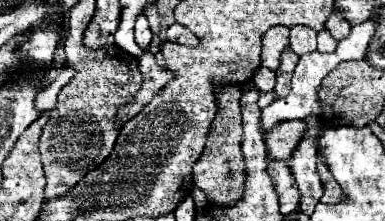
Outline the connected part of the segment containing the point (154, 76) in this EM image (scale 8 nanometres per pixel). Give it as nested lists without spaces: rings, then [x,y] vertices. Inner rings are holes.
[[[146,51],[140,57],[140,67],[142,67],[142,75],[144,75],[144,85],[136,93],[134,101],[130,105],[126,105],[122,109],[122,113],[118,113],[120,123],[124,123],[130,117],[134,117],[134,113],[138,113],[138,109],[142,109],[142,105],[150,103],[152,97],[158,93],[158,89],[162,89],[162,85],[166,85],[166,81],[170,81],[170,71],[168,69],[162,69],[156,63],[156,59],[154,59],[154,55],[150,51]]]

